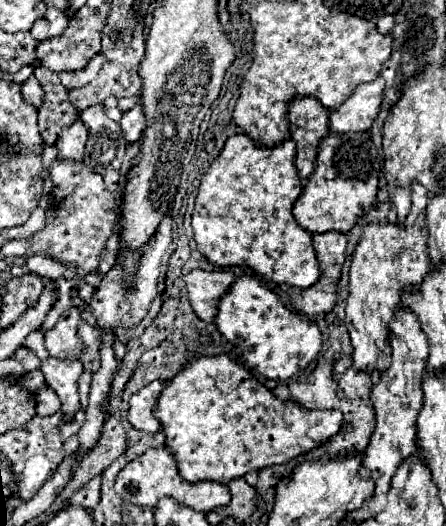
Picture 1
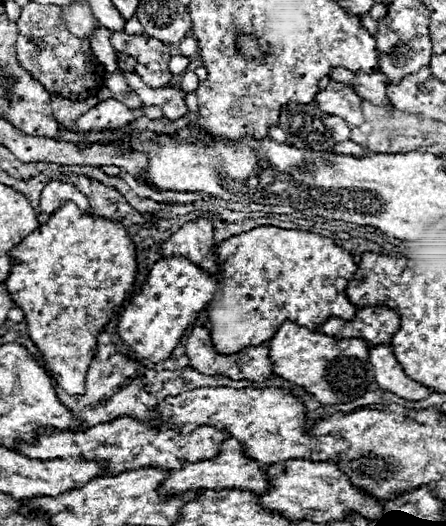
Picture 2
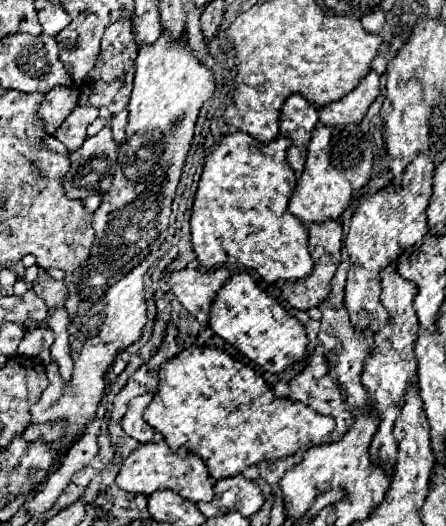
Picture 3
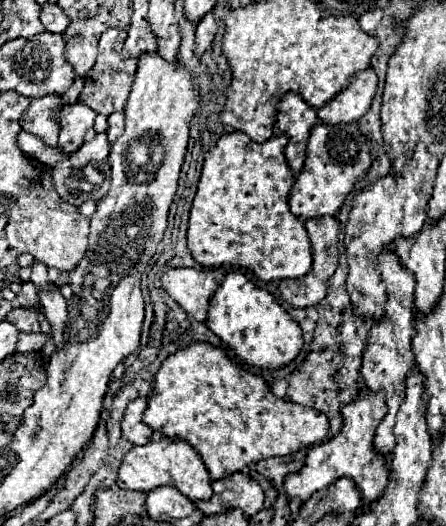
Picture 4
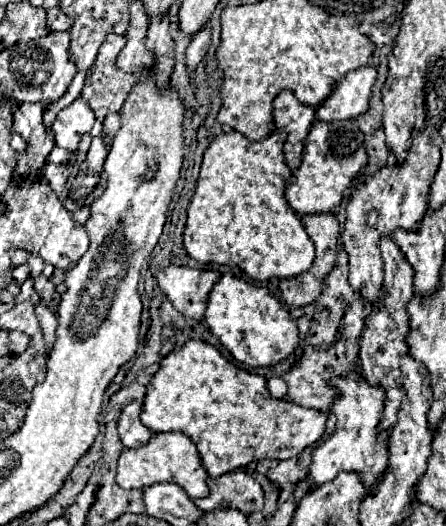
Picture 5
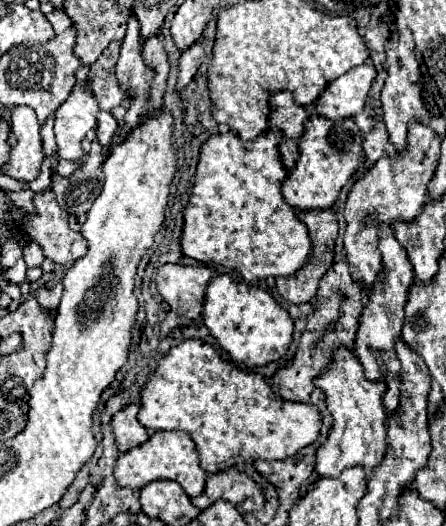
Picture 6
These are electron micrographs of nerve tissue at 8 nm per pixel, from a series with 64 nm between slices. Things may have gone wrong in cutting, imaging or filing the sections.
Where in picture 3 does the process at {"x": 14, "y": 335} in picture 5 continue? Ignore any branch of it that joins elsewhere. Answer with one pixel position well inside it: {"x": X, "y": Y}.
{"x": 37, "y": 340}

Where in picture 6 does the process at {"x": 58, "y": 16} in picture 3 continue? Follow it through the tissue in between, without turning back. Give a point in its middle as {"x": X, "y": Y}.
{"x": 60, "y": 21}

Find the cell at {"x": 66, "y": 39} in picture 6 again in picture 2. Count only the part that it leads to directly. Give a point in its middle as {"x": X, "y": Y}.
{"x": 403, "y": 42}

